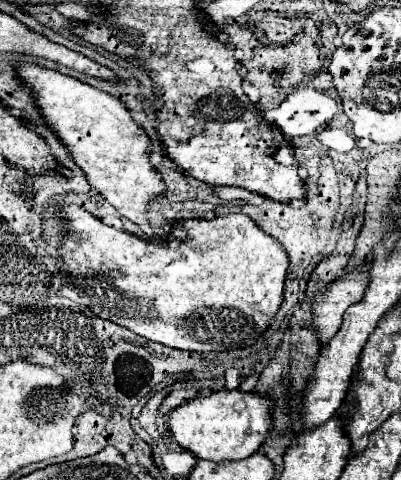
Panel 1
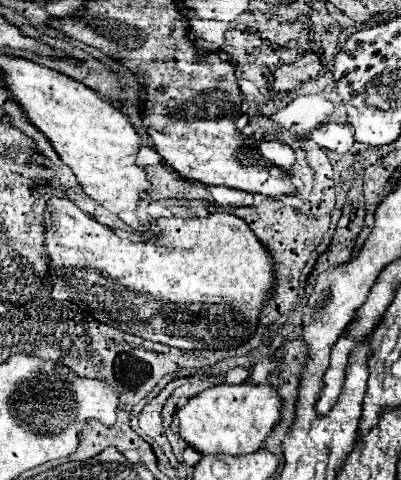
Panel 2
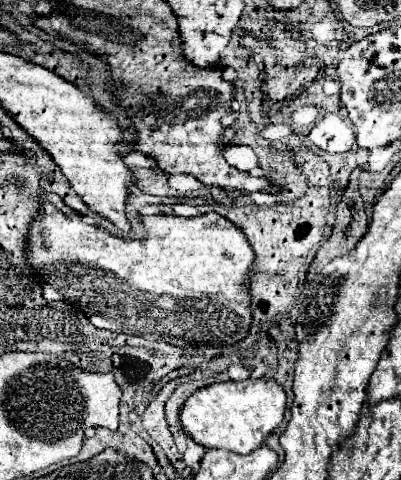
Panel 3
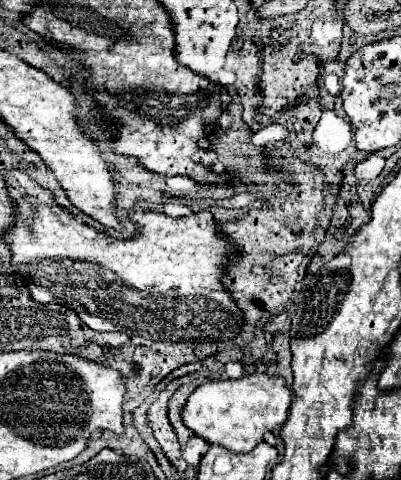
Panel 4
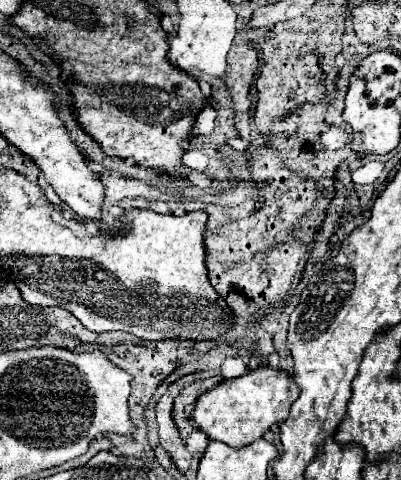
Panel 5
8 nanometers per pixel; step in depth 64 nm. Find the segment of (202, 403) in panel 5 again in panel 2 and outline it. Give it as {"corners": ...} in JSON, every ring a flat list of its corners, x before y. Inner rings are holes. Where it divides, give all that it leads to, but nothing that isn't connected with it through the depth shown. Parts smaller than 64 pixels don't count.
{"corners":[[220,384,202,390,178,410,178,430,180,436,200,454,252,454,262,446,268,432,280,422,280,408,282,398,268,384]]}

